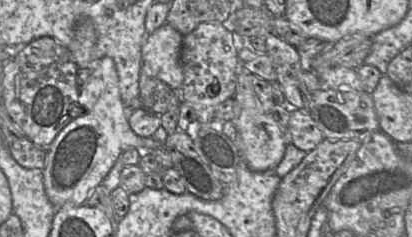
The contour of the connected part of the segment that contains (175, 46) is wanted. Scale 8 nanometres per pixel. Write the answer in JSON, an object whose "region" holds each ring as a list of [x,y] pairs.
{"region":[[[168,23],[147,35],[142,45],[142,63],[148,75],[180,91],[183,68],[180,60],[183,35]]]}

